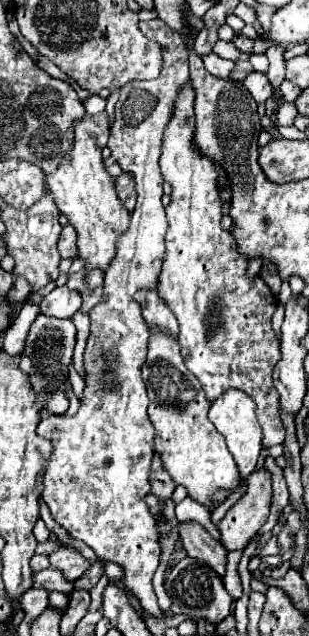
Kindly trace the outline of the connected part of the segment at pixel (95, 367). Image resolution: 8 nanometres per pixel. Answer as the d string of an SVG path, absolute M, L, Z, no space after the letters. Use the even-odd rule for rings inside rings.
M158 17L152 21L140 21L140 31L158 41L162 47L164 65L160 75L154 81L140 81L130 83L120 89L120 99L116 103L116 121L110 129L108 149L112 157L118 161L120 169L134 177L136 183L136 209L132 211L130 229L124 237L118 239L118 253L114 257L114 265L108 267L104 275L104 299L90 311L90 337L86 343L84 353L84 369L86 369L86 389L82 395L82 405L74 417L50 417L38 423L38 435L50 439L52 455L48 467L44 471L44 491L42 497L58 525L62 525L72 537L84 541L88 547L96 551L100 559L112 561L124 569L122 583L132 595L140 601L146 613L156 619L164 619L166 615L160 611L152 587L152 577L160 563L160 543L156 531L156 517L148 511L142 497L150 491L148 475L150 475L150 461L154 455L152 439L154 427L148 419L148 393L142 381L140 369L146 361L146 349L150 331L142 319L142 305L134 301L134 293L140 289L156 289L158 273L164 259L164 233L168 229L164 205L162 205L162 173L160 173L160 153L162 153L162 137L170 117L174 115L174 101L178 97L178 89L190 79L188 75L188 49L182 37L164 25Z

